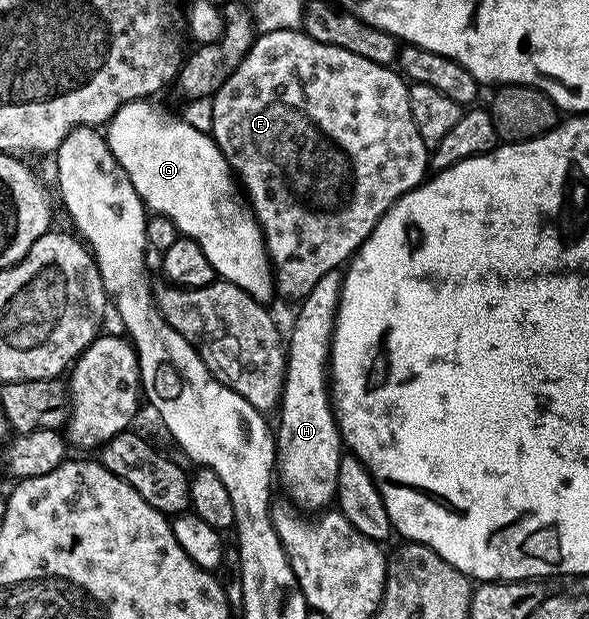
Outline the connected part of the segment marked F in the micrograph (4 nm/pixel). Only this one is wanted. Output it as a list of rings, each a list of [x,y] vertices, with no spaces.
[[[298,28],[260,33],[252,42],[241,64],[237,64],[227,75],[221,88],[211,98],[210,136],[225,156],[225,160],[237,175],[245,191],[251,213],[255,215],[255,221],[263,232],[263,243],[267,246],[267,256],[271,259],[271,268],[275,276],[275,289],[280,295],[283,293],[287,298],[301,300],[310,292],[313,284],[321,280],[321,276],[325,276],[330,270],[339,270],[358,250],[361,243],[370,236],[383,213],[405,192],[409,192],[424,181],[429,170],[429,148],[421,140],[417,126],[411,119],[408,89],[408,83],[403,75],[391,66],[382,66],[373,60],[365,60],[365,56],[345,52],[345,48],[321,44]]]

